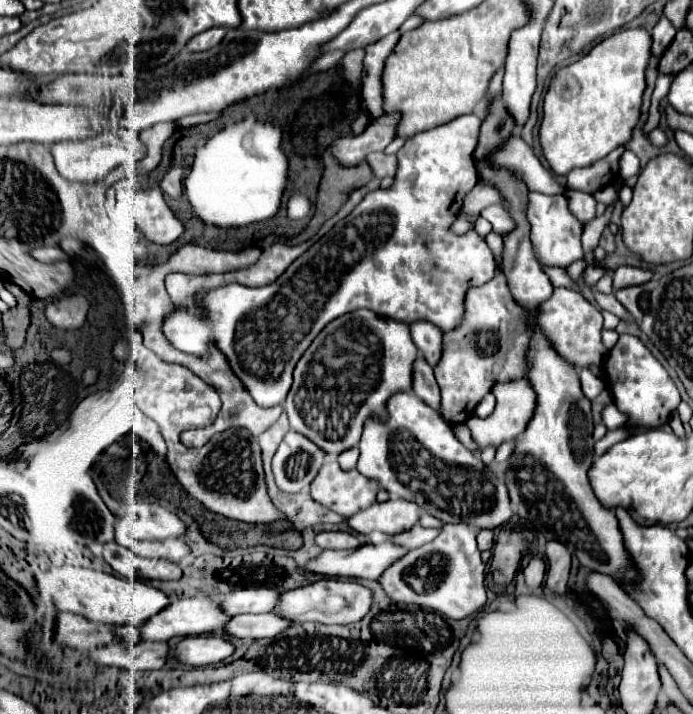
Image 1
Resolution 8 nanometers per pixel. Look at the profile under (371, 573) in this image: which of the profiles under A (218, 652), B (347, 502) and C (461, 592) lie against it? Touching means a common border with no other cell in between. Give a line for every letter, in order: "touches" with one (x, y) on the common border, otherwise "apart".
A: apart
B: apart
C: touches (392, 564)

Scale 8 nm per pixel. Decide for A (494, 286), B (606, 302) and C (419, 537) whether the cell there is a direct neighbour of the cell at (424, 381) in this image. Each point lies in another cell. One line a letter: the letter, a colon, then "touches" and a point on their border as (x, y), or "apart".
A: touches (438, 387)
B: apart
C: apart

